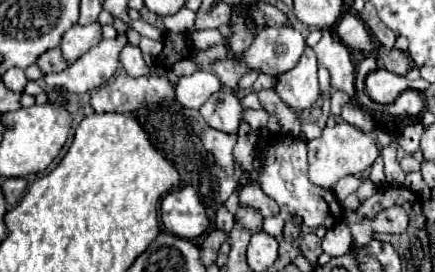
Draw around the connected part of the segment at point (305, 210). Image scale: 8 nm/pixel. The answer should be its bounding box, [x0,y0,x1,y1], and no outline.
[245,134,343,236]

